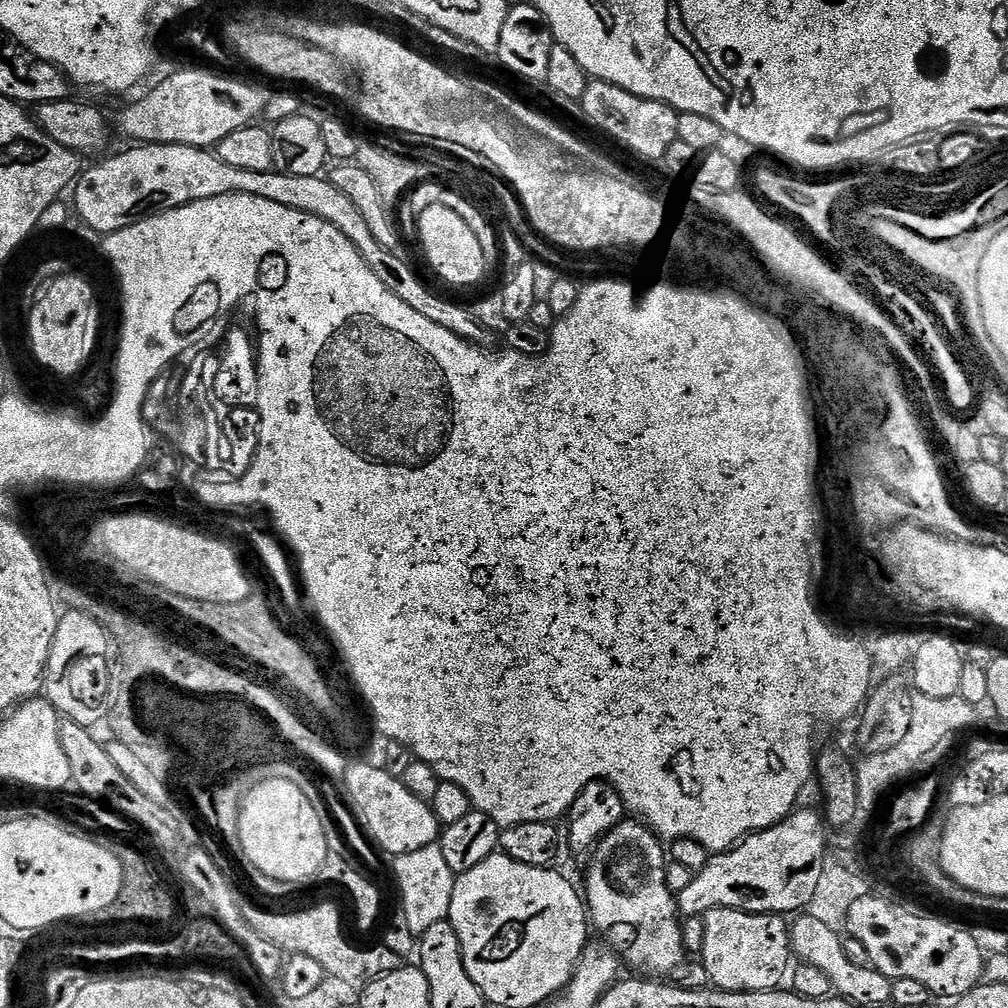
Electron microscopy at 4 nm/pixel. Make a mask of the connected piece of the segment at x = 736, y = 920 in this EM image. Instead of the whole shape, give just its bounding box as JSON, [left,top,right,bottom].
[699,908,793,990]

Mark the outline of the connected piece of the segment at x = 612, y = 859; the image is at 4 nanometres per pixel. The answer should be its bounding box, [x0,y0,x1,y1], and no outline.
[583,818,686,978]

